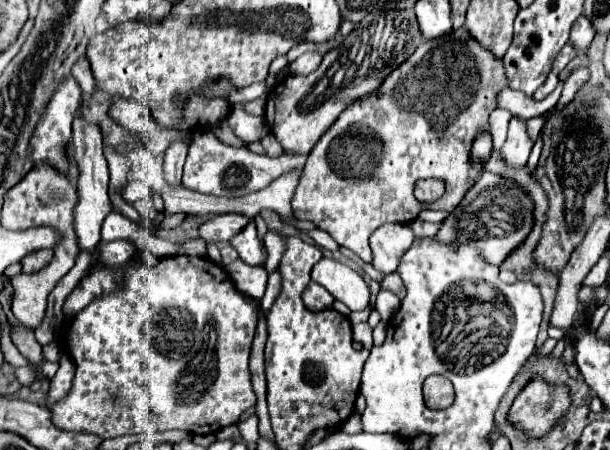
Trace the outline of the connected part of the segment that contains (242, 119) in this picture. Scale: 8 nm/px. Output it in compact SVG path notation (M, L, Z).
M234 104L228 116L228 124L234 130L234 134L248 146L252 142L262 140L268 134L266 120L260 116L250 116L242 110L242 104Z

